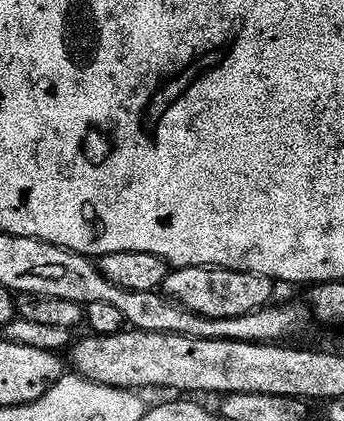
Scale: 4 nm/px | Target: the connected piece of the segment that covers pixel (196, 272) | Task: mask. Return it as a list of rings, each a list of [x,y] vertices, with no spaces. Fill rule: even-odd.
[[[186,267],[173,268],[169,272],[162,292],[169,301],[194,315],[202,315],[206,319],[238,319],[238,315],[250,315],[273,304],[272,292],[275,289],[278,289],[277,282],[262,275],[233,269]]]

